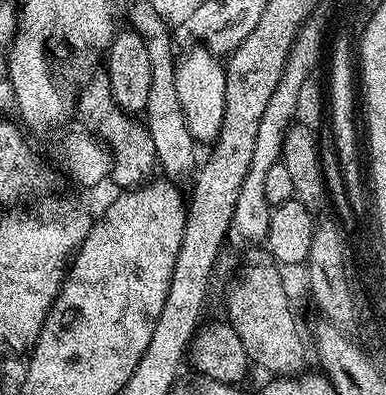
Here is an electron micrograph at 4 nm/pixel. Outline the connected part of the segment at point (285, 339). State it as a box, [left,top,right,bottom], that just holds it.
[224,262,308,376]

